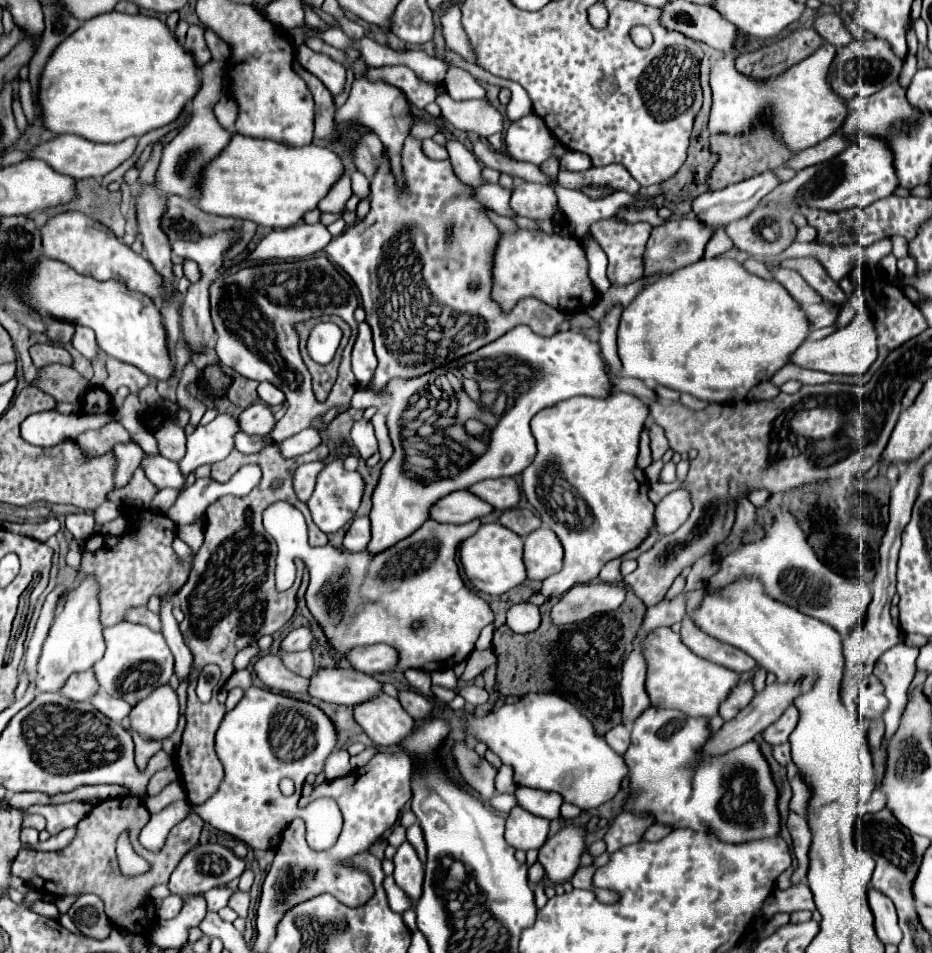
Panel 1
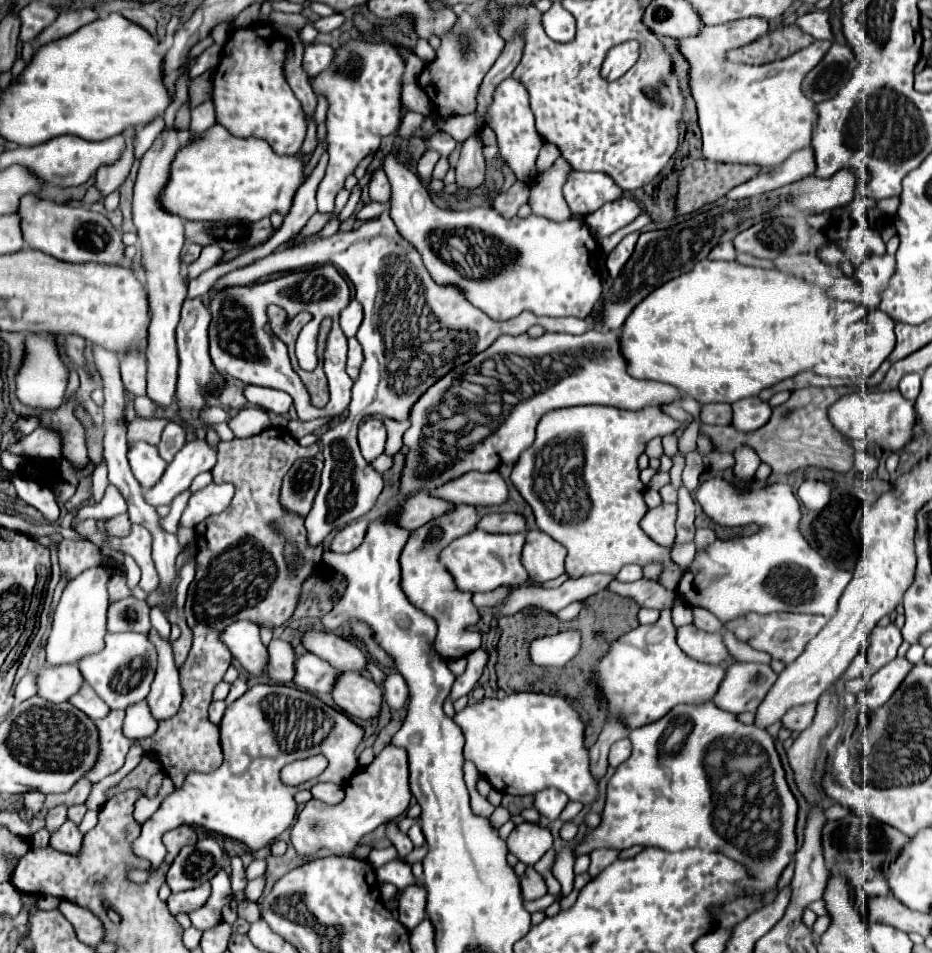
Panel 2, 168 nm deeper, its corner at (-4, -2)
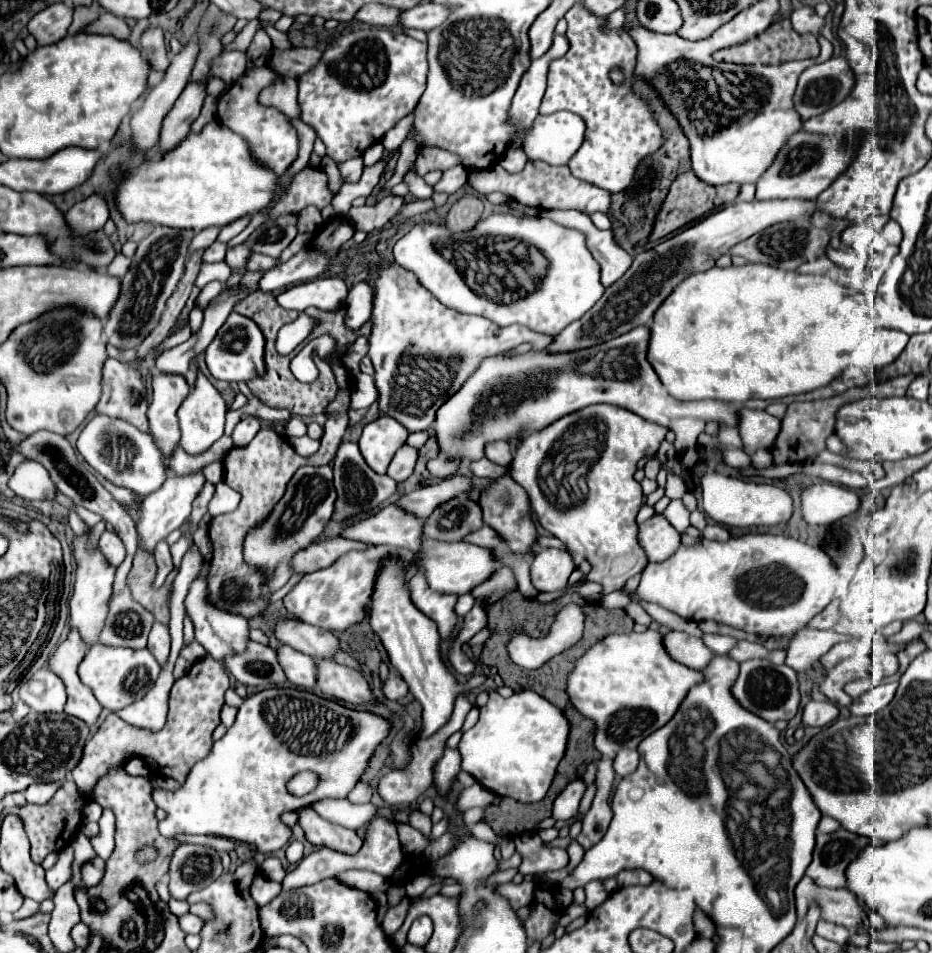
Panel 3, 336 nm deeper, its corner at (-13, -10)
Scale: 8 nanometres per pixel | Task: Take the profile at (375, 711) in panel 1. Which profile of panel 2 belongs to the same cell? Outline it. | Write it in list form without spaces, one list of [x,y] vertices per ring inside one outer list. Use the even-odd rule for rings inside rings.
[[[338,672],[330,696],[342,712],[362,720],[378,716],[382,708],[382,690],[360,672]]]

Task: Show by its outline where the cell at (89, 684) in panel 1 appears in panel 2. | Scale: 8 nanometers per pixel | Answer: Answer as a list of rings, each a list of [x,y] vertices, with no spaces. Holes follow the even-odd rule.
[[[60,664],[60,666],[42,666],[36,674],[38,696],[60,704],[66,702],[76,690],[80,690],[84,678],[80,678],[80,670],[76,664]]]

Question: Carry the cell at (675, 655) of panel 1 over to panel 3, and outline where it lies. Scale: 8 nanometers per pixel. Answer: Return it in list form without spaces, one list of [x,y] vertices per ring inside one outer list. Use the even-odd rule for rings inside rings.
[[[647,630],[643,634],[611,634],[597,642],[569,674],[567,692],[573,706],[597,722],[597,750],[615,758],[617,750],[637,748],[641,740],[665,726],[697,682],[705,682],[705,676],[673,662],[663,646],[663,634]]]

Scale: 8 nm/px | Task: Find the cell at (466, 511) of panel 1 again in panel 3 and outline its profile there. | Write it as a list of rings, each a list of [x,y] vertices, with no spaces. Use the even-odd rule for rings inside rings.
[[[389,504],[377,510],[373,516],[345,528],[341,536],[351,540],[361,540],[367,544],[383,544],[393,548],[405,548],[411,554],[421,552],[425,518],[417,518],[397,504]]]

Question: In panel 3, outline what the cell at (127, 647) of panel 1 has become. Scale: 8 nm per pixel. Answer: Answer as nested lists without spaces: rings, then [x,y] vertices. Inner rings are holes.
[[[95,644],[87,650],[83,662],[79,664],[79,678],[93,690],[95,698],[101,702],[103,708],[117,712],[131,702],[141,700],[147,690],[159,678],[159,662],[149,654],[147,648],[133,650],[133,648],[111,648],[105,644]]]

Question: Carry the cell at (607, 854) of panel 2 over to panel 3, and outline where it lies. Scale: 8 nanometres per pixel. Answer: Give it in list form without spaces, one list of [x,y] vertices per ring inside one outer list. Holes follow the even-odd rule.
[[[591,880],[589,884],[585,884],[585,894],[587,894],[585,904],[587,904],[589,912],[593,910],[593,906],[599,906],[609,896],[603,886],[603,880]]]

